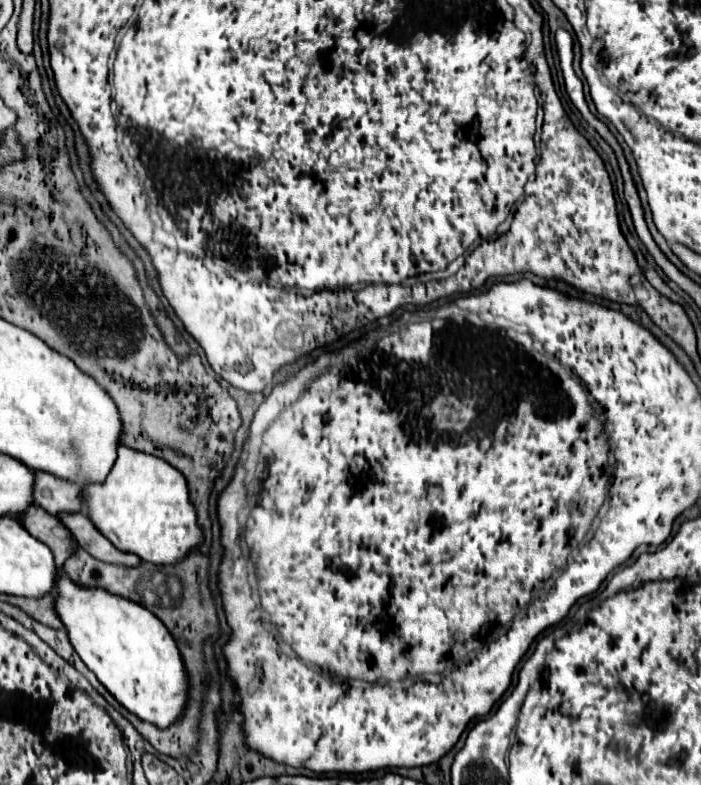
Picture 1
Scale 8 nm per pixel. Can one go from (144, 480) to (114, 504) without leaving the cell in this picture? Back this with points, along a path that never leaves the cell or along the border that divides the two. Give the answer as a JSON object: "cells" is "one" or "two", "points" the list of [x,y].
{"cells":"one","points":[[125,488]]}

